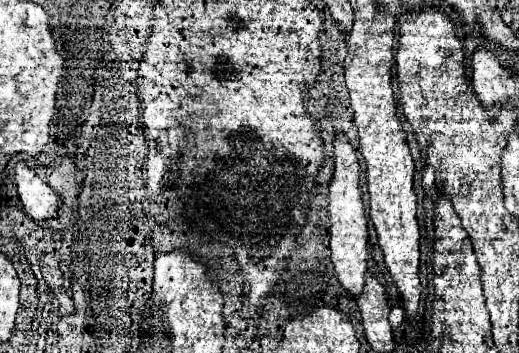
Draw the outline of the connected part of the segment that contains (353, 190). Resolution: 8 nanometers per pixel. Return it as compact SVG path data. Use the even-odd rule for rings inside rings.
M336 137L336 157L334 157L334 175L328 185L328 219L330 219L330 251L334 271L346 291L358 295L364 287L366 269L368 269L368 219L364 215L362 193L358 187L358 157L352 151L346 137Z

